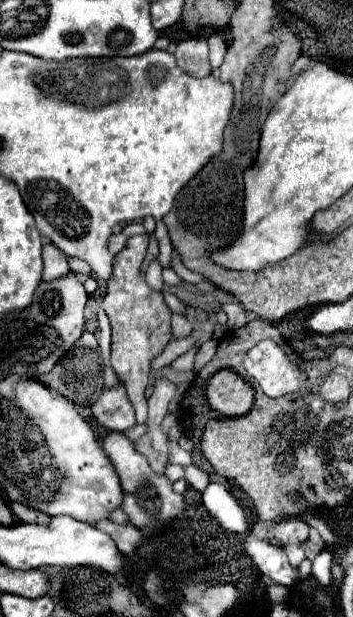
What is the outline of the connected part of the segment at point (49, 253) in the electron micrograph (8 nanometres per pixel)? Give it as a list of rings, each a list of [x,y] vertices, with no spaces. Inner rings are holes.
[[[46,243],[42,249],[42,261],[44,261],[42,281],[54,281],[54,279],[66,277],[70,273],[70,267],[66,263],[66,255],[50,243]]]

